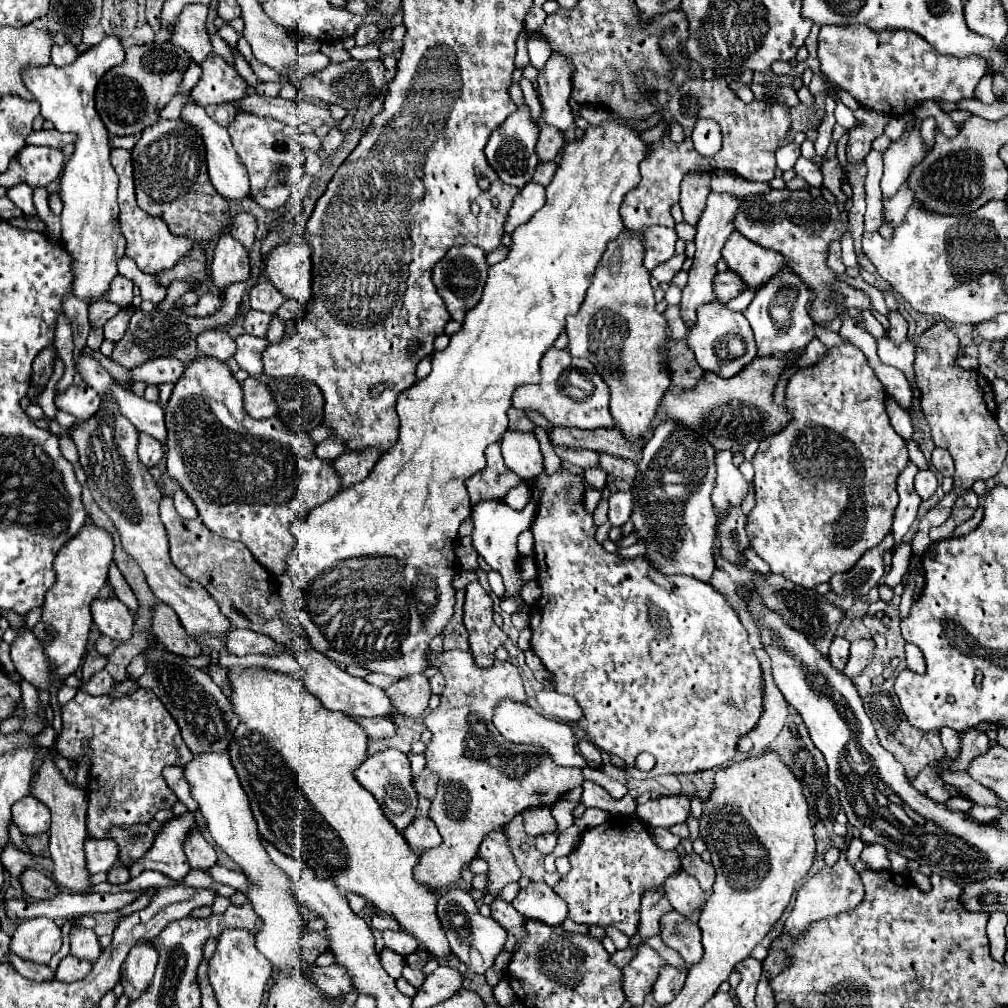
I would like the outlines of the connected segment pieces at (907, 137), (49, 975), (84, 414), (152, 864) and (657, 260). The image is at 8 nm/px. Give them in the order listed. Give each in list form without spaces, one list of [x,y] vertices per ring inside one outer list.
[[[918,129],[904,133],[898,141],[892,141],[888,151],[884,153],[884,177],[880,183],[882,195],[892,197],[906,181],[912,167],[918,165],[926,157],[926,153],[928,151]]]
[[[10,951],[10,965],[18,971],[18,973],[22,973],[24,977],[30,977],[30,979],[34,979],[34,981],[46,981],[46,979],[54,979],[54,971],[52,969],[48,969],[46,965],[38,965],[38,963],[34,963],[34,961],[22,961],[22,957],[18,957],[18,955],[14,955],[12,951]]]
[[[86,383],[72,385],[64,393],[56,395],[56,407],[60,411],[72,413],[74,417],[78,417],[78,421],[90,419],[94,413],[98,413],[100,405],[102,405],[100,395],[94,393],[94,389],[90,389],[90,385]]]
[[[186,813],[182,817],[170,819],[164,829],[158,833],[152,849],[144,853],[134,865],[132,865],[132,875],[144,871],[144,869],[154,869],[164,875],[168,875],[174,881],[184,881],[184,877],[190,871],[190,865],[184,855],[184,839],[188,831],[194,825],[194,815]]]
[[[650,225],[650,229],[632,231],[638,235],[644,243],[646,255],[644,255],[644,267],[652,271],[656,265],[668,261],[674,255],[674,243],[676,243],[676,231],[664,225]]]

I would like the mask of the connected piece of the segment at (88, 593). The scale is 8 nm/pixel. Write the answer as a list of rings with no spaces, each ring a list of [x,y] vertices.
[[[86,525],[56,555],[54,569],[56,569],[58,579],[56,579],[56,585],[46,595],[42,621],[34,625],[34,635],[42,641],[42,637],[46,635],[44,625],[52,625],[56,629],[58,635],[54,637],[54,641],[50,645],[44,645],[44,649],[46,649],[48,659],[52,659],[50,663],[54,667],[54,673],[60,679],[66,679],[70,673],[76,673],[76,669],[80,665],[80,659],[84,657],[86,643],[88,643],[88,631],[90,631],[90,625],[92,625],[90,603],[96,599],[98,589],[108,579],[112,549],[114,549],[114,545],[112,545],[110,533],[106,533],[100,527]]]

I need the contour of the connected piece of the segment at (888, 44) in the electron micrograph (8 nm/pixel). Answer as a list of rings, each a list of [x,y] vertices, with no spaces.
[[[826,25],[820,27],[818,35],[818,61],[822,73],[840,89],[848,91],[862,107],[874,109],[884,115],[904,115],[910,113],[918,103],[932,99],[932,101],[960,101],[960,99],[970,99],[974,95],[974,87],[978,85],[980,77],[988,69],[988,63],[978,57],[964,57],[964,59],[954,59],[954,57],[942,57],[940,53],[934,53],[934,47],[916,33],[902,31],[902,29],[892,29],[892,31],[882,31],[874,33],[864,25],[848,25],[848,27],[834,27]]]

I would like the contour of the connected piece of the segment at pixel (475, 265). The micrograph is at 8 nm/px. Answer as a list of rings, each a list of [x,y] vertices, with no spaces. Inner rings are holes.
[[[456,245],[452,249],[448,249],[446,257],[442,257],[434,269],[432,269],[432,279],[434,285],[440,293],[440,297],[446,303],[448,313],[452,315],[454,321],[462,323],[464,315],[468,309],[472,309],[482,295],[484,289],[484,281],[486,281],[486,273],[488,273],[488,263],[486,263],[486,253],[482,249],[478,249],[476,245]]]

